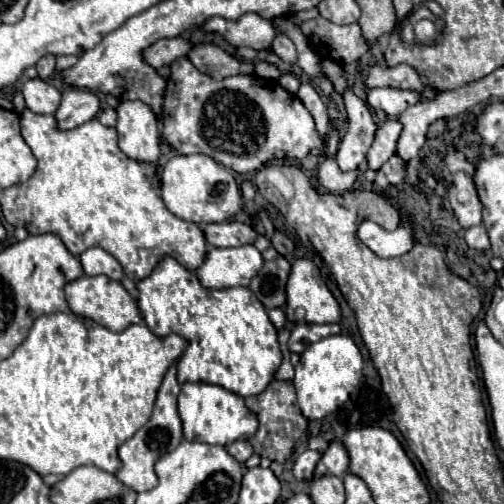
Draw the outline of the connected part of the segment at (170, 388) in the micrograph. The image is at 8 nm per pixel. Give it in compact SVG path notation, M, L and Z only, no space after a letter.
M173 365L163 383L161 383L161 389L157 393L157 401L155 401L155 409L153 409L153 415L151 419L129 439L125 441L121 447L119 447L119 457L123 461L123 467L115 473L119 477L121 483L125 483L129 489L141 493L141 491L149 491L153 489L159 479L155 475L155 463L161 455L173 451L181 441L183 441L183 431L181 431L181 419L179 419L179 413L177 413L177 395L179 395L179 383L175 379L175 367Z

